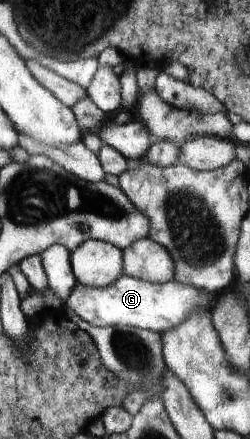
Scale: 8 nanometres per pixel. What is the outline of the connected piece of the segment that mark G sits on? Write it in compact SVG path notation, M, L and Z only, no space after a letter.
M122 274L104 287L76 284L65 299L67 309L76 312L83 320L95 327L121 326L139 327L161 334L177 326L195 307L211 309L216 298L177 281L152 283L131 275Z

